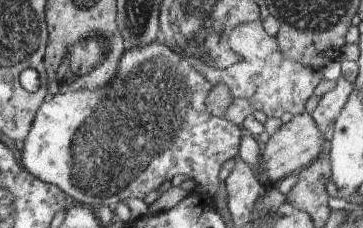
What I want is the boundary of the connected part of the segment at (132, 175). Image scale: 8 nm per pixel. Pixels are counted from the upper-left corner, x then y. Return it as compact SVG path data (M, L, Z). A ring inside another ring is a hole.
M163 35L162 38L158 38L146 47L126 51L118 68L118 77L114 77L114 81L110 85L106 84L106 89L100 88L94 91L90 91L89 89L76 90L75 92L50 96L46 99L45 103L38 110L29 136L24 141L20 158L24 169L46 183L57 185L62 191L67 193L69 198L72 197L75 201L86 204L93 210L102 207L102 205L113 208L120 202L126 204L126 201L132 198L146 199L152 191L162 192L176 175L187 175L198 184L206 185L210 198L216 195L223 185L223 183L220 183L218 173L222 171L222 165L228 159L234 159L236 155L239 155L241 151L241 139L245 131L241 126L231 123L228 119L215 116L208 109L207 99L213 90L213 83L201 71L197 70L193 62L179 54L164 39Z

